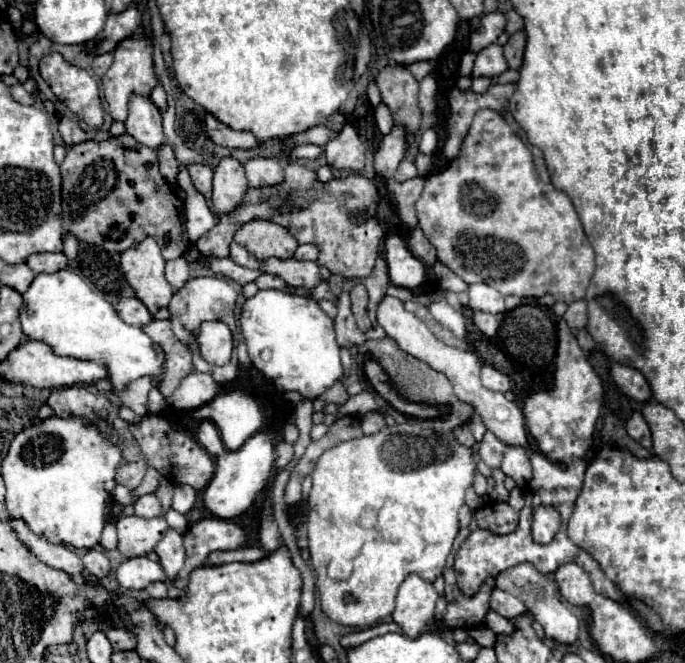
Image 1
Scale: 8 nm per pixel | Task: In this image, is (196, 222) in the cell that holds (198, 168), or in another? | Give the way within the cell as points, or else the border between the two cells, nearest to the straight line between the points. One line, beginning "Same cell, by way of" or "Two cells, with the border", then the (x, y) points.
Two cells, with the border (187, 166), (194, 187), (208, 200)

